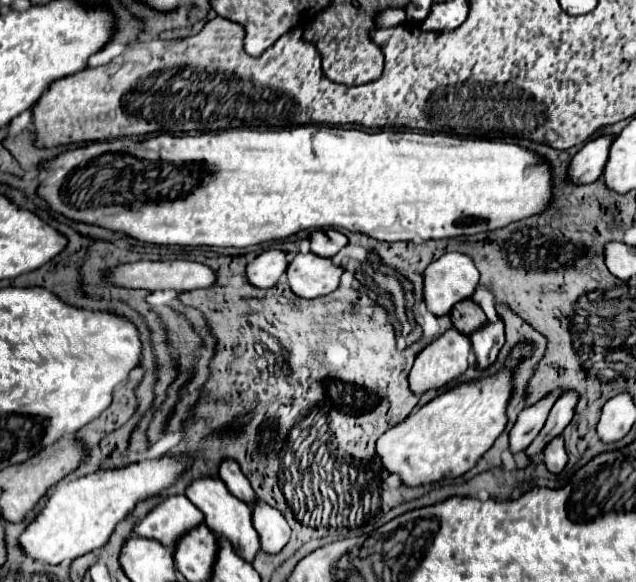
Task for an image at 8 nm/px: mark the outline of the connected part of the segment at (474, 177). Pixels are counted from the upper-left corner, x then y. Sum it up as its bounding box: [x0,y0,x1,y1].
[38,125,554,247]

